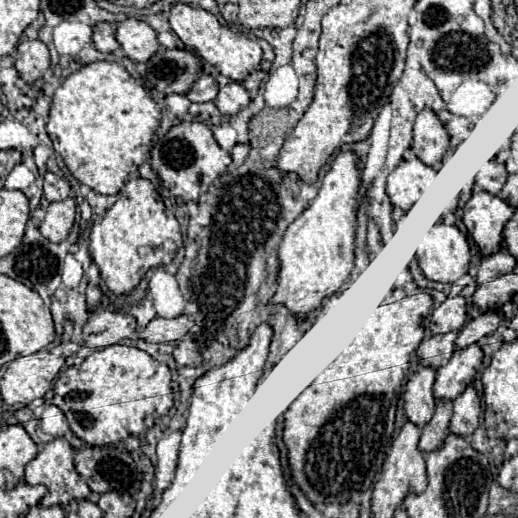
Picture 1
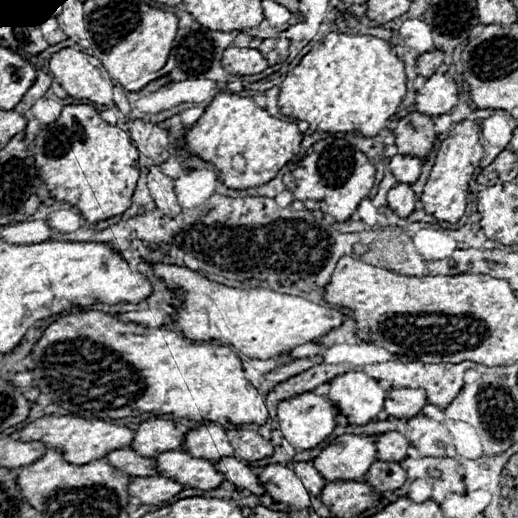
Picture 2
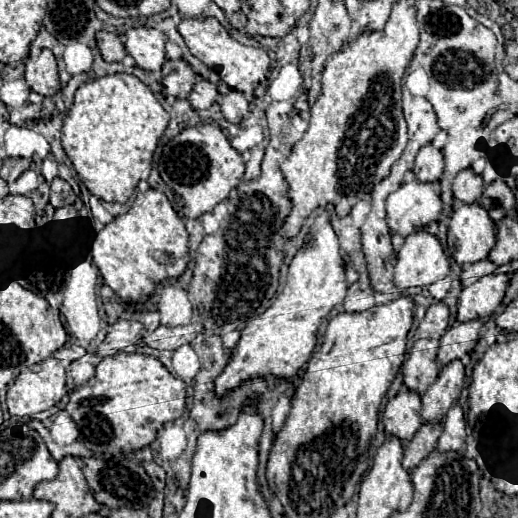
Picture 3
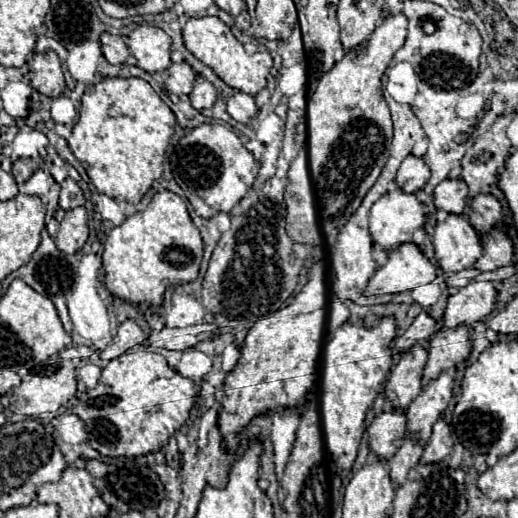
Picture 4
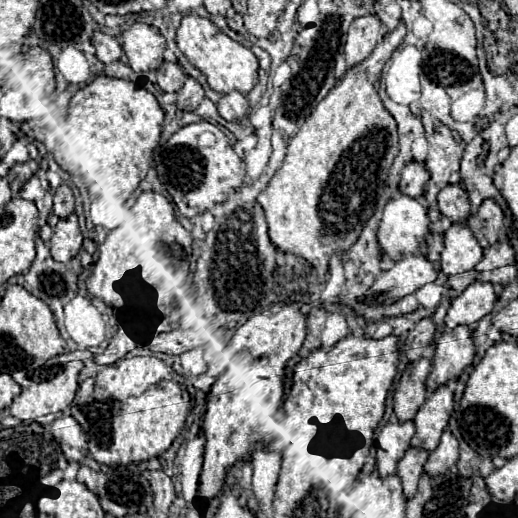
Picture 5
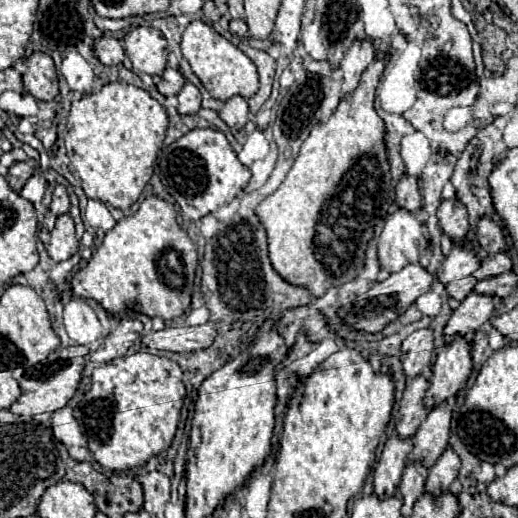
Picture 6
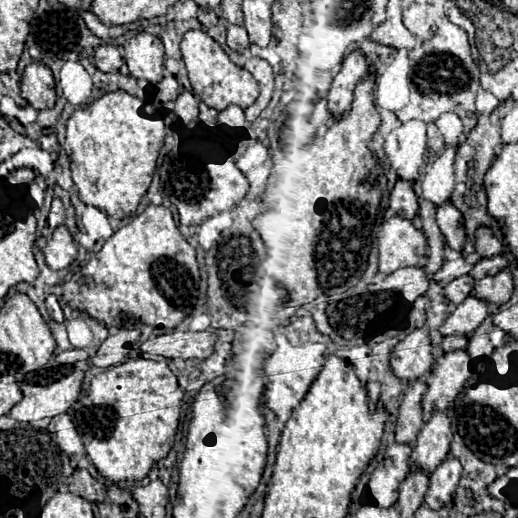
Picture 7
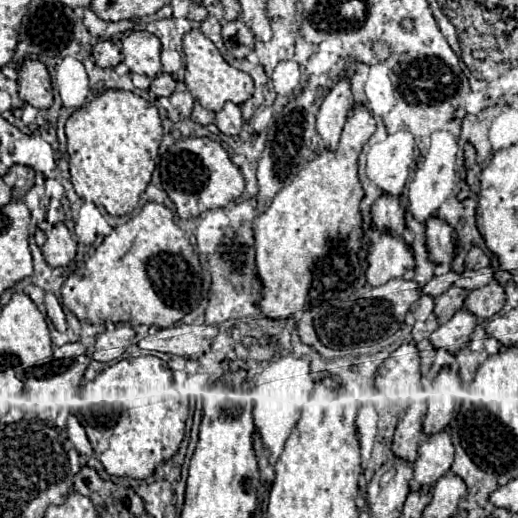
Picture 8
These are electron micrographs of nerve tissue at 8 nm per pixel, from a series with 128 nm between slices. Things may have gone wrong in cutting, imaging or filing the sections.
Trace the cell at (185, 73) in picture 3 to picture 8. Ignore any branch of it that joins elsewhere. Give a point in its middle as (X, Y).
(164, 85)

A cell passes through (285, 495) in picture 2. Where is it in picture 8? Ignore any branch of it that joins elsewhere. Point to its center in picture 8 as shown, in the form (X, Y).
(453, 336)

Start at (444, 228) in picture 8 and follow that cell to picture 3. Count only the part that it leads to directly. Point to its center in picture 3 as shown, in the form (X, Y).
(468, 187)

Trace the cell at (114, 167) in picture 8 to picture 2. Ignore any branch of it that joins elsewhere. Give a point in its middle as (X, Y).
(347, 84)

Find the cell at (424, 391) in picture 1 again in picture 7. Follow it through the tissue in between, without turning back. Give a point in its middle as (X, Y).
(385, 485)

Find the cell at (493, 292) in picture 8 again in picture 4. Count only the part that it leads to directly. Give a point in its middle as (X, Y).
(501, 275)

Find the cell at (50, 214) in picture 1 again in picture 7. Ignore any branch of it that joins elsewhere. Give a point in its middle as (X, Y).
(61, 253)

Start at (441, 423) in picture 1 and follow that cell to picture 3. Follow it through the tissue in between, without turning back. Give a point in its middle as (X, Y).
(425, 440)

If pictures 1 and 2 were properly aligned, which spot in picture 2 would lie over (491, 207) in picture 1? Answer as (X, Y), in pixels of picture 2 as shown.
(372, 459)

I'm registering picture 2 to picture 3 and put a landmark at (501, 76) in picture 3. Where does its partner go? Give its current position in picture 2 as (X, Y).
(496, 448)

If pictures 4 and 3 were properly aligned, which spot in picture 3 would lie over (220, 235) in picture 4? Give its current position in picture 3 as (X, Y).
(207, 236)

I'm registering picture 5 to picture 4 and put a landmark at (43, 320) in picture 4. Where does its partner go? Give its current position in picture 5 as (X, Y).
(40, 324)

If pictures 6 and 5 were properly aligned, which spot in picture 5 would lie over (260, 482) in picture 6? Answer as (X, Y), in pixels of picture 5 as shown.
(263, 485)

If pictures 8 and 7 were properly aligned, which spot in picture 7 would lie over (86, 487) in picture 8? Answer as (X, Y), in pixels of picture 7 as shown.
(80, 492)

